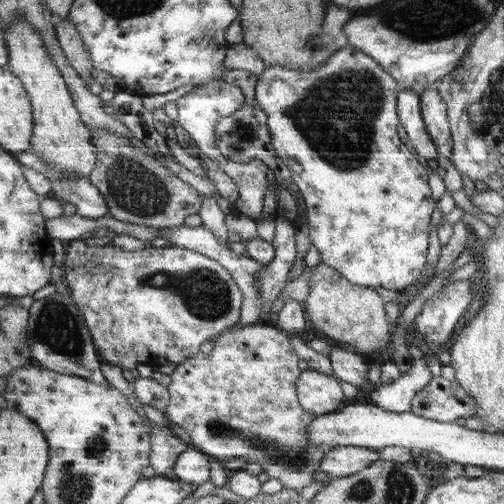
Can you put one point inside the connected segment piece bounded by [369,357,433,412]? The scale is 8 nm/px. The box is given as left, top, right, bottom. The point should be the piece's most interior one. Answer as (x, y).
(399, 396)

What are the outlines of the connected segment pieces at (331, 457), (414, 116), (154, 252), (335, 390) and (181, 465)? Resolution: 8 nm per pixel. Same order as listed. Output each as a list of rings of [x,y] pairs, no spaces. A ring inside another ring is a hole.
[[[332,447],[321,461],[321,475],[332,479],[353,476],[379,461],[376,449],[363,447]]]
[[[400,90],[398,115],[405,138],[412,149],[431,163],[439,158],[440,149],[426,128],[421,108],[421,95],[413,90]]]
[[[85,238],[81,240],[68,241],[64,244],[66,258],[63,260],[66,282],[71,292],[71,297],[80,308],[81,315],[85,318],[97,351],[101,354],[104,362],[116,367],[127,368],[129,371],[136,369],[137,365],[149,364],[153,358],[164,359],[175,365],[181,365],[199,355],[203,342],[213,342],[216,338],[223,335],[225,331],[235,328],[241,321],[241,304],[244,300],[244,292],[241,290],[240,284],[234,279],[229,269],[224,265],[200,252],[193,252],[180,246],[171,245],[168,247],[148,247],[138,251],[121,250],[121,248],[113,248],[108,246],[87,246]]]
[[[303,370],[296,386],[300,404],[316,416],[337,412],[345,405],[341,380],[329,373]]]
[[[189,447],[179,456],[175,464],[173,477],[193,483],[195,486],[203,484],[203,482],[207,482],[211,478],[211,473],[213,473],[209,467],[209,461],[212,459],[199,449],[194,450],[193,447]]]

